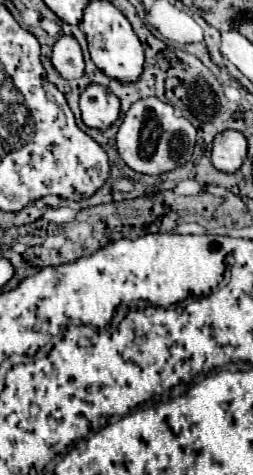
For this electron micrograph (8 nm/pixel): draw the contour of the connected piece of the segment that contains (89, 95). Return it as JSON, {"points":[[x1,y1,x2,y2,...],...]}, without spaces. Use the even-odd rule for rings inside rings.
{"points":[[88,84,80,94,82,120,90,128,108,128,120,116,120,100,106,86]]}

